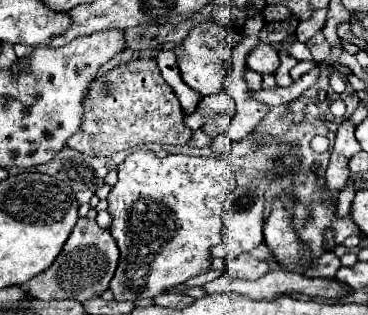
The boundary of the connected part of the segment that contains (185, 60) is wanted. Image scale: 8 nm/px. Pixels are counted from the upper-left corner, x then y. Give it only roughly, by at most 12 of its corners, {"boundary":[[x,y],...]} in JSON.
{"boundary":[[199,24],[175,50],[183,82],[223,92],[229,30]]}

